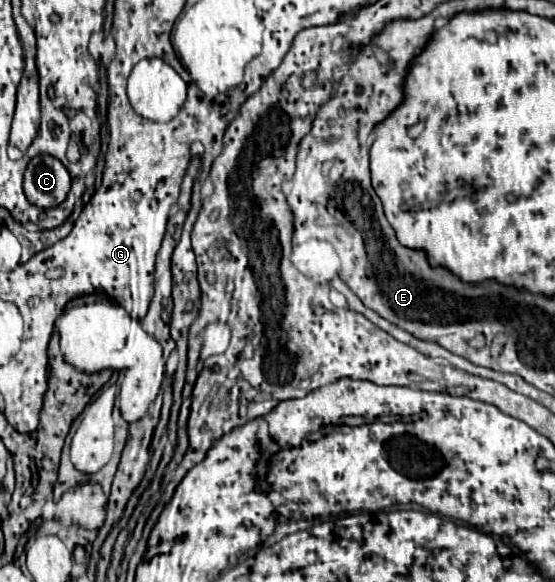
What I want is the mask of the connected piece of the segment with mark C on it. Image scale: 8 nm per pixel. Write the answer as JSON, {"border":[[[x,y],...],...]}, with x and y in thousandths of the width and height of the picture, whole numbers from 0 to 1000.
{"border":[[[72,265],[50,278],[43,299],[43,333],[54,351],[68,357],[97,357],[115,347],[123,330],[126,299],[105,271]]]}

